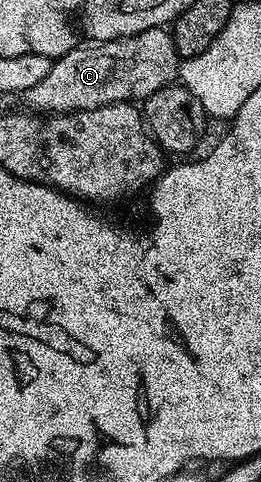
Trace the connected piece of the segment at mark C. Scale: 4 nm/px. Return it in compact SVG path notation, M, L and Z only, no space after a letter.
M167 28L142 31L117 41L81 43L51 62L42 81L22 93L29 110L37 114L77 113L112 105L115 101L139 102L162 87L173 84L182 58Z

